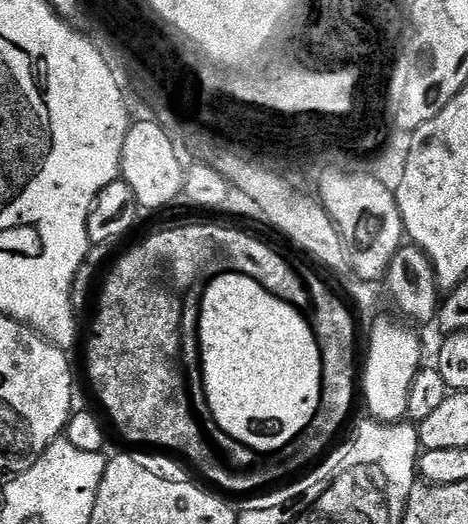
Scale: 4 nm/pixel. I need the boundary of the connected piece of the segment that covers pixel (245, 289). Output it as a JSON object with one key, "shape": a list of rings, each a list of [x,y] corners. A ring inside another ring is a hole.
{"shape":[[[219,273],[205,286],[206,293],[201,294],[202,307],[198,311],[198,328],[196,330],[196,345],[200,350],[200,368],[202,371],[202,382],[208,390],[209,412],[218,413],[218,425],[226,429],[230,437],[242,437],[246,445],[258,445],[262,453],[274,453],[285,445],[290,445],[303,432],[309,430],[312,419],[322,402],[322,360],[318,350],[318,340],[314,337],[311,322],[302,318],[303,310],[296,305],[284,303],[276,295],[264,291],[256,279],[248,279],[243,273]]]}

